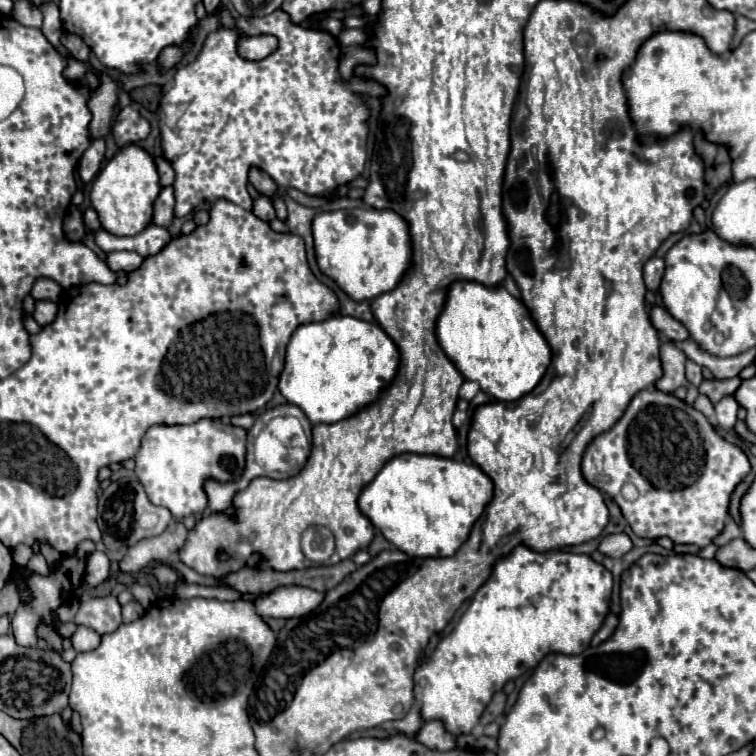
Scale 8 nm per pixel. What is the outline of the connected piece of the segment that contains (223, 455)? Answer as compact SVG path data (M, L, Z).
M228 417L200 419L190 425L152 425L134 455L134 473L154 505L166 507L174 517L182 519L206 509L206 493L202 483L208 477L220 481L236 481L244 469L246 429L238 429Z

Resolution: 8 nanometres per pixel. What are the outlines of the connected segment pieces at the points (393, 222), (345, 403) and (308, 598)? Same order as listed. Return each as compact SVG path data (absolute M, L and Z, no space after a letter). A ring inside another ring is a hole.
M370 207L318 213L312 221L316 263L354 301L378 297L396 287L408 269L408 225L392 211Z
M332 315L318 323L306 323L300 325L286 347L286 363L280 375L278 389L286 397L288 403L298 405L310 423L336 423L356 411L360 411L364 405L370 405L376 401L380 389L390 385L392 377L396 375L400 363L400 353L394 345L394 341L376 325L368 323L356 317L344 317L344 315Z
M290 585L290 587L274 589L266 599L258 599L254 605L260 617L292 619L292 617L304 617L312 613L322 599L324 593L300 585Z

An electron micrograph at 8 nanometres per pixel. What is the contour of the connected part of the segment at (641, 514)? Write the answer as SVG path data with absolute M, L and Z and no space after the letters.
M644 389L634 395L624 415L612 429L598 435L584 451L582 473L596 489L606 491L622 509L638 537L670 537L674 543L694 543L706 547L724 529L728 517L728 501L734 487L748 475L750 463L744 451L724 441L708 419L670 393Z

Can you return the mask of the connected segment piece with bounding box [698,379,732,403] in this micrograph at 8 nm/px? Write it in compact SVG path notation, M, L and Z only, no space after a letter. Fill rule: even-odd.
M708 379L702 381L702 385L698 387L698 391L700 391L702 395L706 395L712 403L718 403L724 395L732 395L730 391L724 391L724 389L722 389L722 383L720 383L720 381L708 381Z

